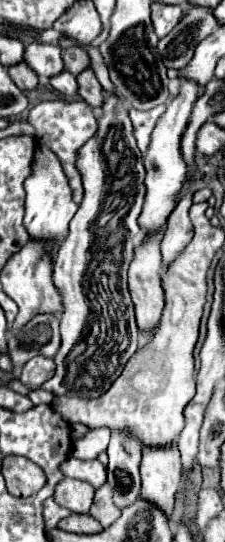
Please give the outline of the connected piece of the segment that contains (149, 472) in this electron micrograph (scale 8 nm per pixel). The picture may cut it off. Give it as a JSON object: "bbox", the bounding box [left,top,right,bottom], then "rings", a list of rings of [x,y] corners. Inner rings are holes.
{"bbox":[142,446,180,518],"rings":[[[176,446],[146,448],[142,452],[142,498],[158,504],[170,518],[174,510],[174,496],[180,486],[180,452]]]}

